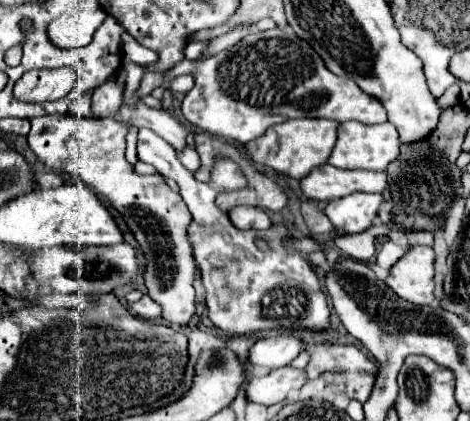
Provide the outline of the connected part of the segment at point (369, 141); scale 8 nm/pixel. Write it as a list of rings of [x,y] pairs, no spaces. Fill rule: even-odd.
[[[357,121],[341,123],[339,137],[335,143],[335,149],[329,157],[329,165],[335,165],[339,169],[371,169],[371,171],[385,171],[391,161],[397,159],[397,153],[401,149],[399,133],[391,123],[381,125],[363,125]]]

